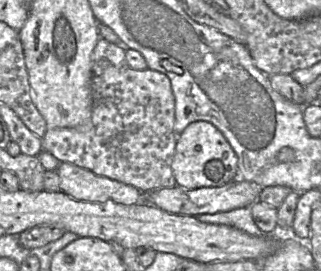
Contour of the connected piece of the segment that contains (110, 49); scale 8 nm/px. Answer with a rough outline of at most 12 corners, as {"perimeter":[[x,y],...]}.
{"perimeter":[[100,38],[92,113],[59,161],[143,194],[176,186],[167,76]]}

